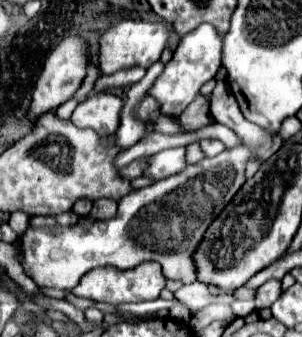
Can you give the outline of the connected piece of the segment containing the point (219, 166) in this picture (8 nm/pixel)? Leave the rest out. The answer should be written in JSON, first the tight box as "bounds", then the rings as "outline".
{"bounds":[22,146,252,292],"outline":[[[244,146],[226,148],[214,158],[204,158],[198,164],[186,166],[184,172],[134,190],[120,200],[116,218],[94,222],[86,232],[80,224],[60,226],[56,236],[48,228],[28,228],[22,236],[26,274],[38,286],[70,292],[86,272],[98,266],[134,268],[140,262],[154,260],[162,266],[166,278],[180,280],[182,284],[194,282],[196,266],[192,262],[192,252],[208,224],[212,224],[246,182],[244,172],[250,156],[252,154]]]}

